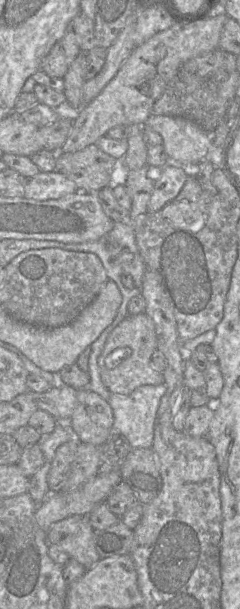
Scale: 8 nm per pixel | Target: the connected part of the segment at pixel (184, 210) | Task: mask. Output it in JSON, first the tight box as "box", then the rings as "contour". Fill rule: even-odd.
{"box":[160,200,205,232],"contour":[[[188,200],[170,202],[160,212],[169,224],[182,230],[197,232],[205,225],[205,215],[199,206]]]}

